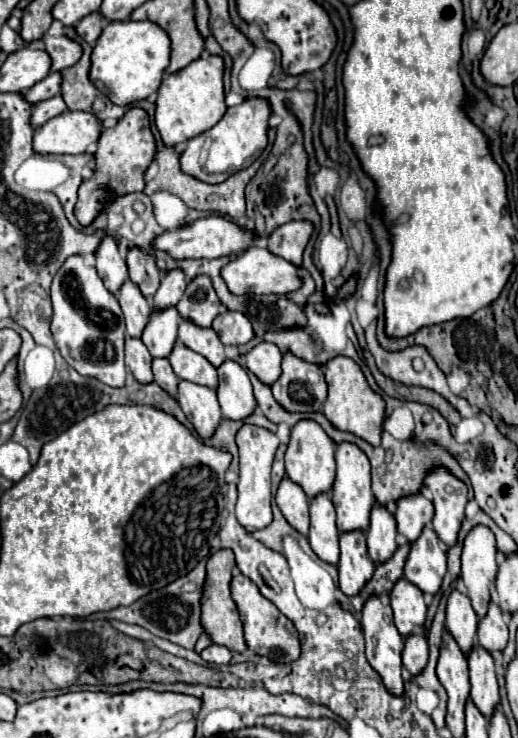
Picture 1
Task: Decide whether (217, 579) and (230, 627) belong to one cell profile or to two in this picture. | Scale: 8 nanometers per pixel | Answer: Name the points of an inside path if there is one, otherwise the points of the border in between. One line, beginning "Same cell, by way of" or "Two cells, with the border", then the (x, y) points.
Same cell, by way of (219, 603)

